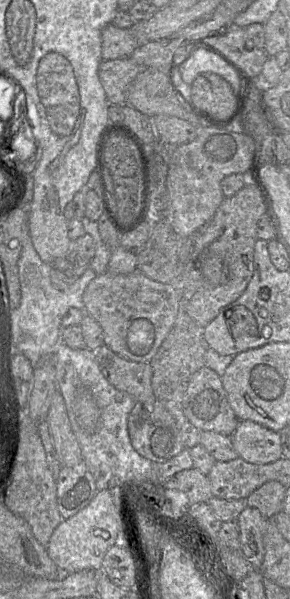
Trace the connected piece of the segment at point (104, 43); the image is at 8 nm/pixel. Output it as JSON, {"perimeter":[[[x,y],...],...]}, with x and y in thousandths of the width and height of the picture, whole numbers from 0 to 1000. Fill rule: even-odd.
{"perimeter":[[[379,38],[348,55],[352,100],[448,95],[479,78],[476,68],[445,48],[417,48]]]}

